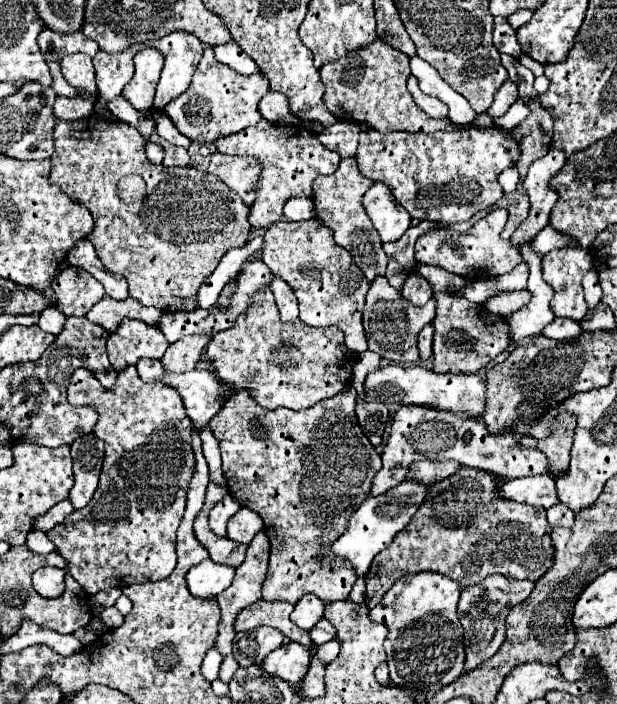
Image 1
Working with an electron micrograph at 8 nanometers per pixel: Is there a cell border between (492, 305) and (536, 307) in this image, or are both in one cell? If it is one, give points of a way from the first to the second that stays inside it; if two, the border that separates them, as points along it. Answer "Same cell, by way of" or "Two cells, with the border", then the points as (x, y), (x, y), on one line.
Two cells, with the border (504, 317), (511, 317), (515, 312), (518, 312), (525, 304), (527, 304), (527, 302), (531, 299), (530, 290), (527, 289)

